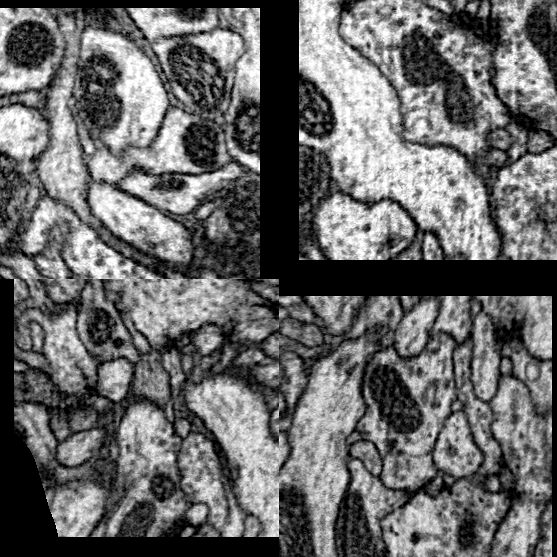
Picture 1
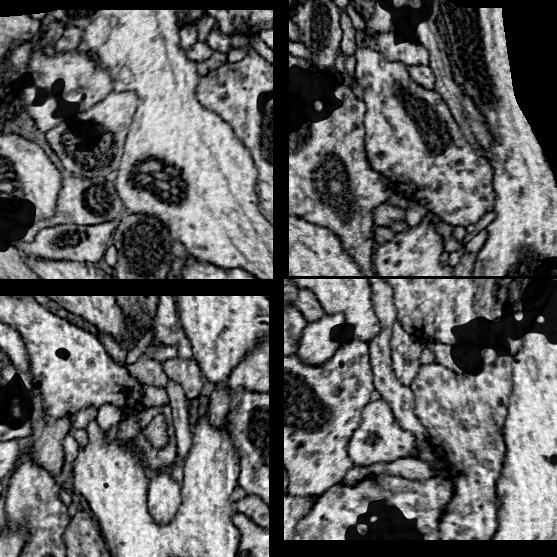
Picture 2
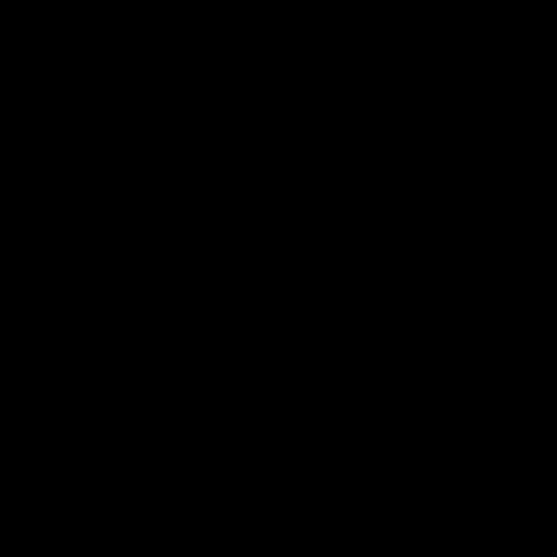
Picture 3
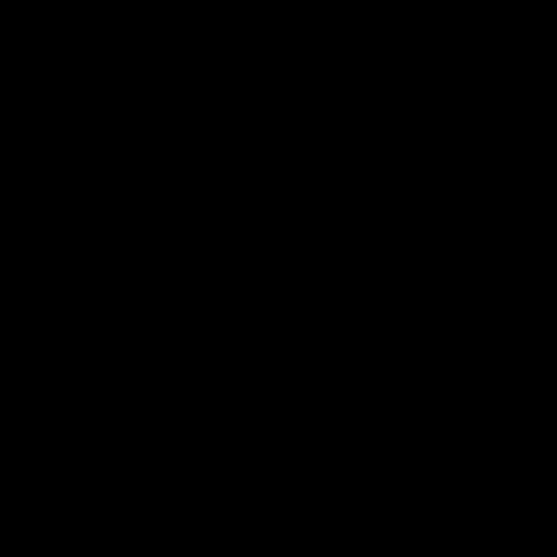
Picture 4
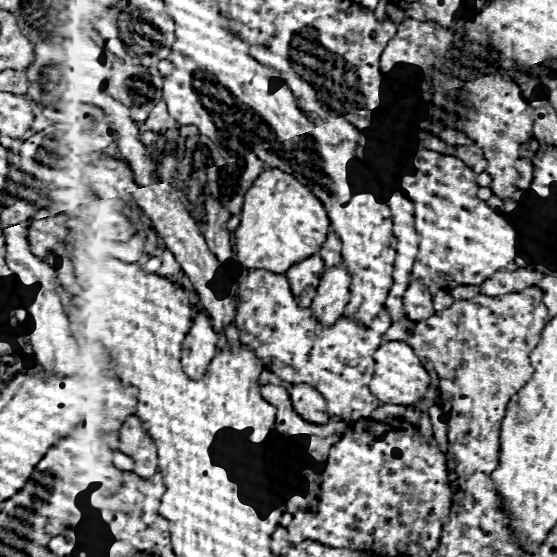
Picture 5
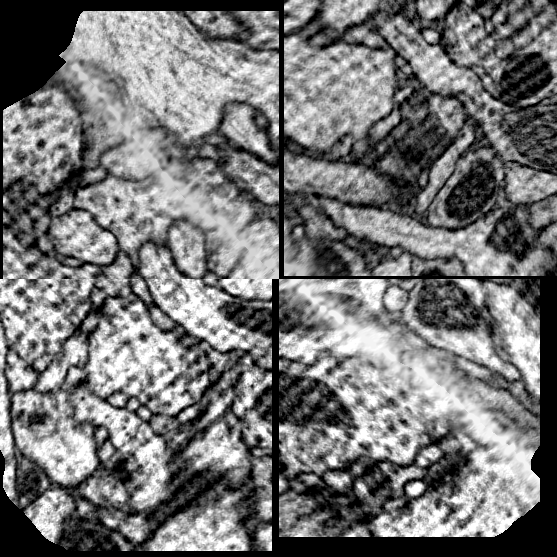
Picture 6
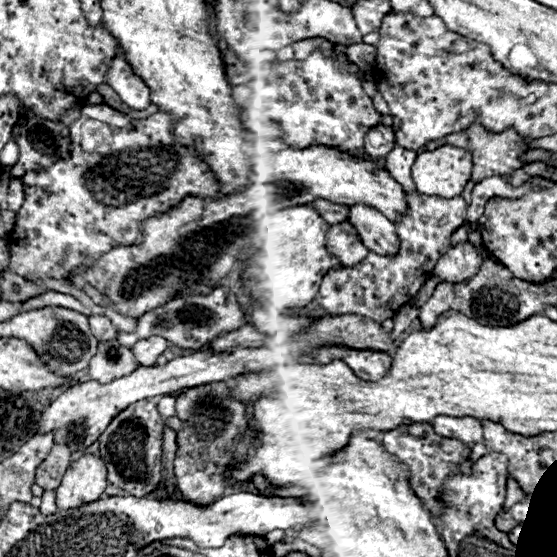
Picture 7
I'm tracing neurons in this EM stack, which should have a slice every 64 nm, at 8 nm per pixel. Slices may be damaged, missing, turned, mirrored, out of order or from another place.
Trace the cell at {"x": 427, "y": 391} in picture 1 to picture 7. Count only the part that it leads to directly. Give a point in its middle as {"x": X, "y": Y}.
{"x": 376, "y": 287}

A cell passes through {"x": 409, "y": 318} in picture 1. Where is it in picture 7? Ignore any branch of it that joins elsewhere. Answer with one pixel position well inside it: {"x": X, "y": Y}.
{"x": 378, "y": 234}

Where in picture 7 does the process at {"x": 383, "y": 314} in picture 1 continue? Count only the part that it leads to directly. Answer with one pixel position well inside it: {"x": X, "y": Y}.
{"x": 345, "y": 242}

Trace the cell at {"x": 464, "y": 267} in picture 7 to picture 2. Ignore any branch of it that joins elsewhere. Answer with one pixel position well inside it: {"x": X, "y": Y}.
{"x": 252, "y": 507}

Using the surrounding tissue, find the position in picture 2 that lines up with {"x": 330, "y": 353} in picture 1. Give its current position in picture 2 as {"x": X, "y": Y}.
{"x": 210, "y": 401}

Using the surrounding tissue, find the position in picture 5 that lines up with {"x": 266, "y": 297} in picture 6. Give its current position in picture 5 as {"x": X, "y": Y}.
{"x": 299, "y": 189}

